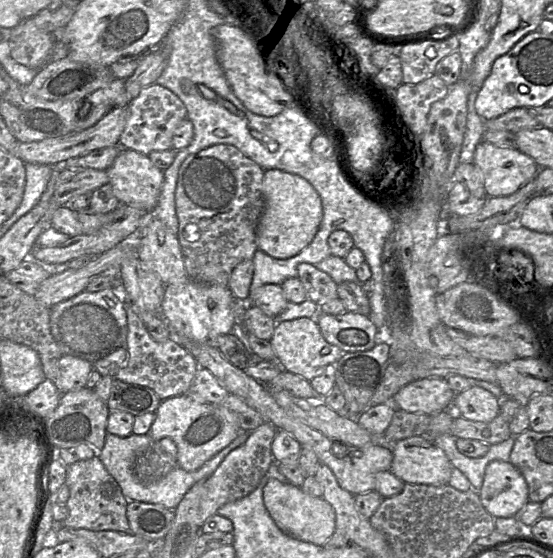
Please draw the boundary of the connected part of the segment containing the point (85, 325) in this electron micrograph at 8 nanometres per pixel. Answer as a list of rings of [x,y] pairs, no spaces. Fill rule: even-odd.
[[[117,289],[83,291],[50,308],[50,328],[63,355],[94,364],[120,347],[126,347],[127,308]]]

